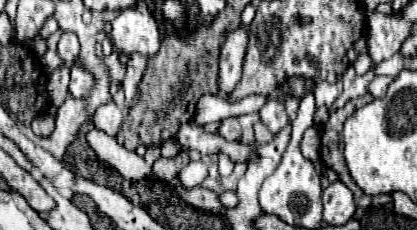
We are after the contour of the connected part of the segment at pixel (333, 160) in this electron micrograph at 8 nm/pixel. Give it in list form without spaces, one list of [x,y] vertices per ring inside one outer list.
[[[366,93],[364,96],[356,98],[356,100],[349,101],[344,108],[336,110],[330,116],[330,120],[324,124],[322,146],[320,146],[320,158],[324,160],[324,164],[328,164],[338,174],[338,178],[354,192],[354,200],[362,208],[372,206],[372,196],[364,194],[356,186],[356,182],[354,182],[350,172],[348,172],[348,166],[346,166],[346,160],[344,160],[344,154],[342,154],[342,146],[340,146],[340,130],[342,130],[342,122],[346,120],[346,116],[352,115],[356,108],[372,102],[373,99],[370,93]]]

